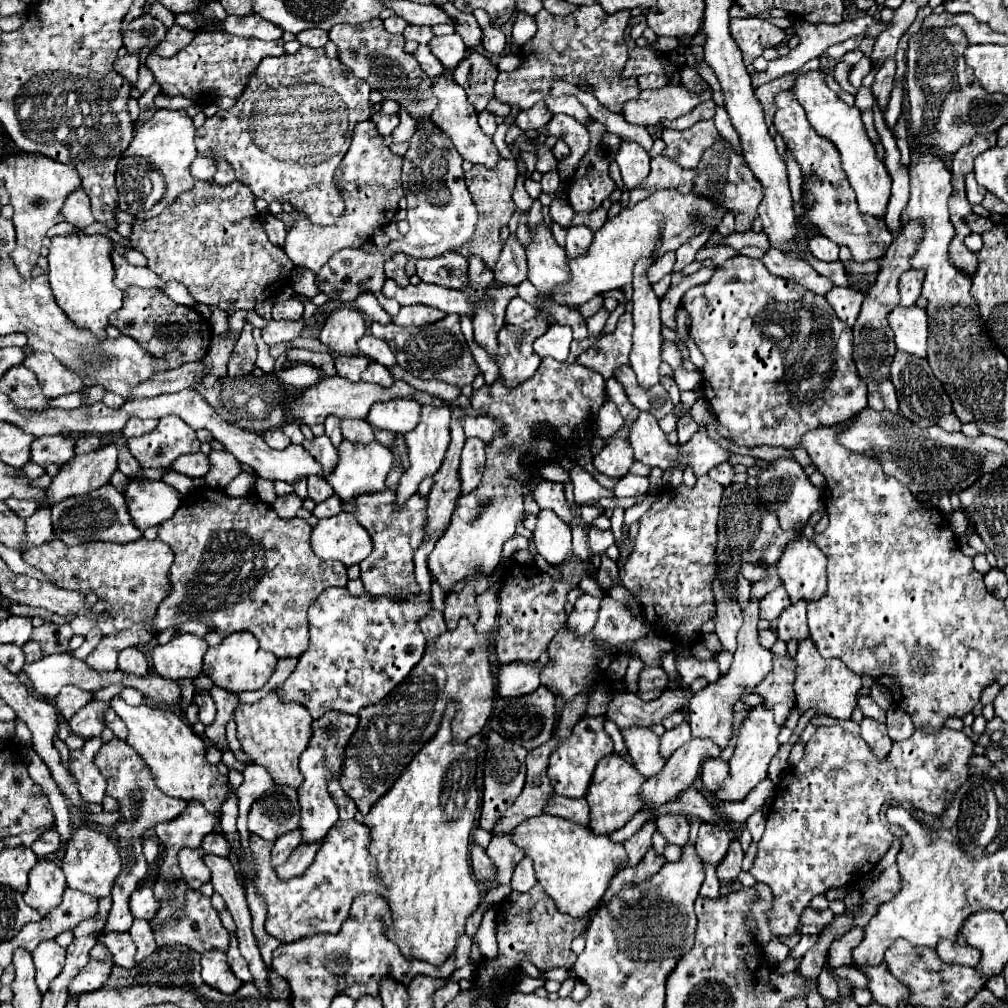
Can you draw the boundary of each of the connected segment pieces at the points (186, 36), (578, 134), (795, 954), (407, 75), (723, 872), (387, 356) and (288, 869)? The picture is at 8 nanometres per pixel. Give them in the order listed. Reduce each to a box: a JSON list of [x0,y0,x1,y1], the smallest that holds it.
[[153,24,195,58],[547,114,589,180],[789,936,817,958],[329,18,437,128],[717,840,743,880],[357,334,395,368],[275,842,321,880]]

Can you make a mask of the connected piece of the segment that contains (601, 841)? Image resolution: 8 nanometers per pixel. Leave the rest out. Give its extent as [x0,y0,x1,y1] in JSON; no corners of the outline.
[511,814,625,918]

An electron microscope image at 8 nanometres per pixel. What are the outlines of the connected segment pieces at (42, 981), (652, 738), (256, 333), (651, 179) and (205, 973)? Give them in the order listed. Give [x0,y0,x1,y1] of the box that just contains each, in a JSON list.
[[33,942,65,994],[621,726,665,776],[253,328,273,374],[629,154,695,206],[201,950,241,994]]

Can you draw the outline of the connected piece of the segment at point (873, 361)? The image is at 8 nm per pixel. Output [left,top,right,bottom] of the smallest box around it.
[853,222,923,382]

